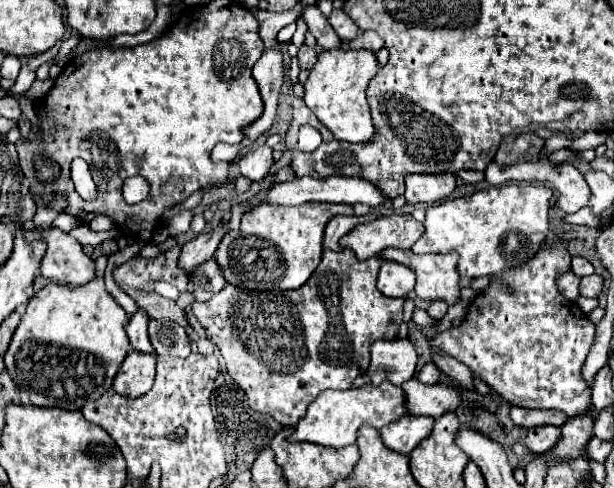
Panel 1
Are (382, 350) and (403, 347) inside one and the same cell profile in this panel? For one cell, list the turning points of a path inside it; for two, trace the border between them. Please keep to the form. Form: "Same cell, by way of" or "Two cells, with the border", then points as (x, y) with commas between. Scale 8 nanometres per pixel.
Same cell, by way of (392, 350)

